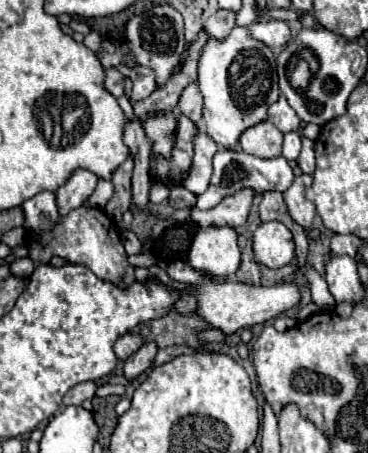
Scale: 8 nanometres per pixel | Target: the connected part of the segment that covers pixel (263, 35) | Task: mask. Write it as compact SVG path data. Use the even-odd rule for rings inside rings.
M259 20L249 26L253 38L267 46L285 46L291 40L291 32L283 20Z

